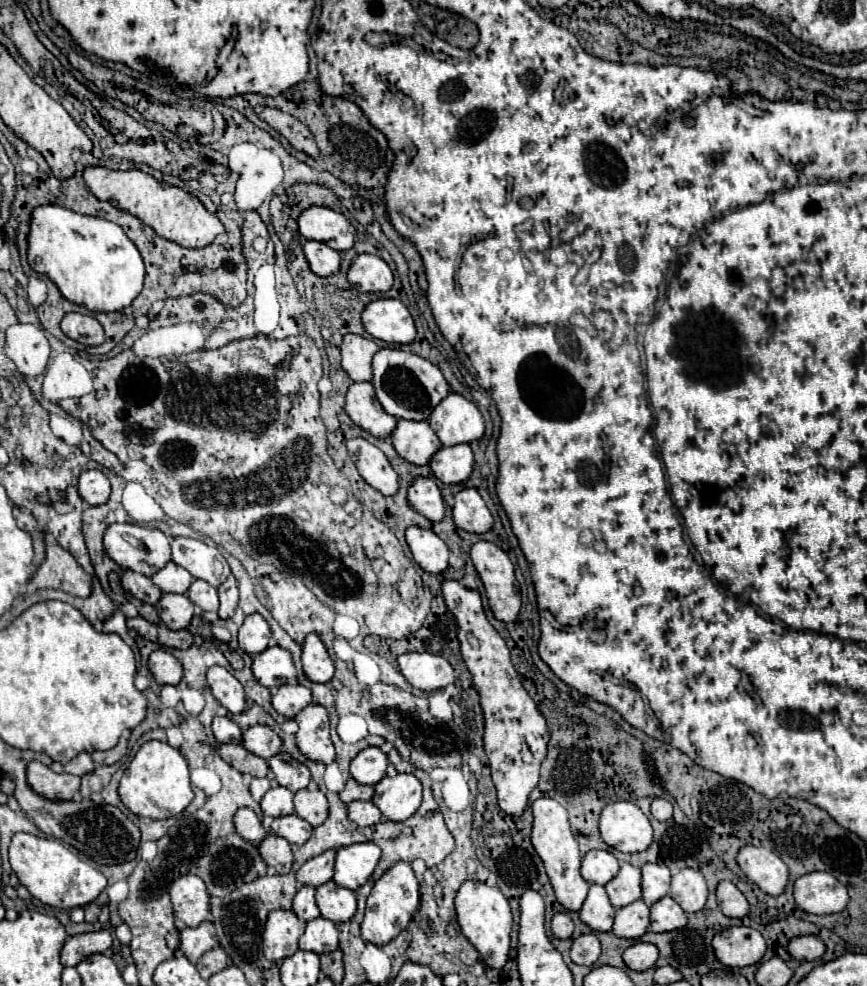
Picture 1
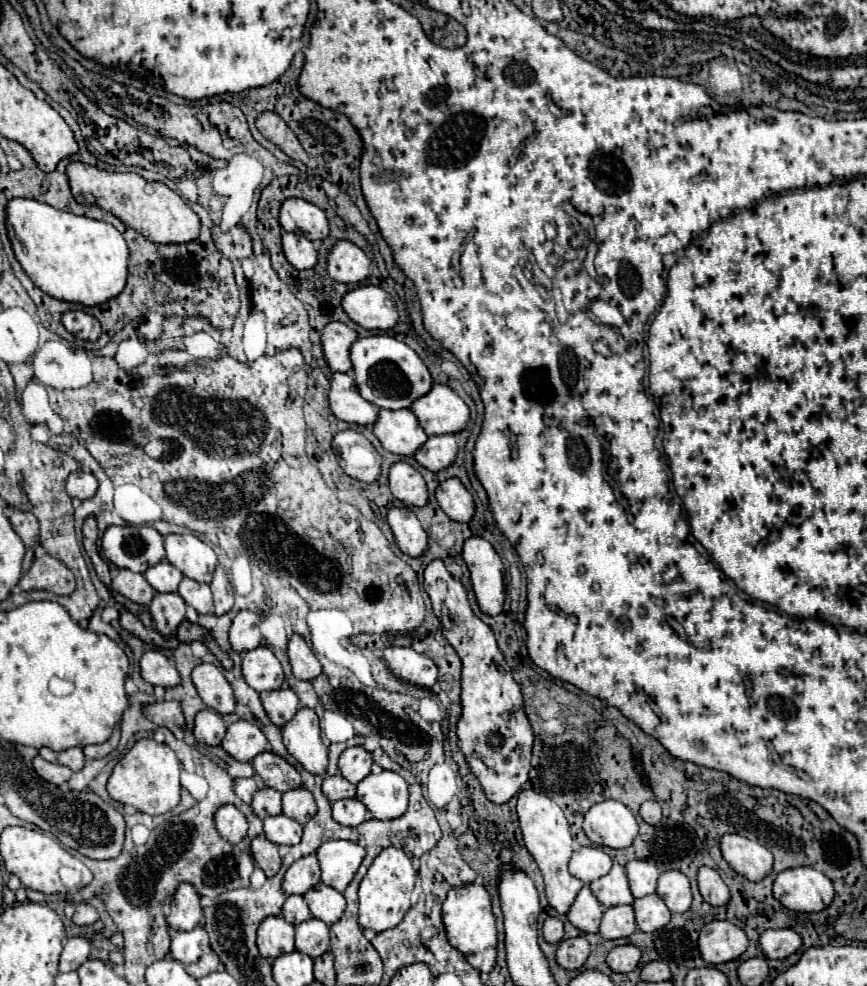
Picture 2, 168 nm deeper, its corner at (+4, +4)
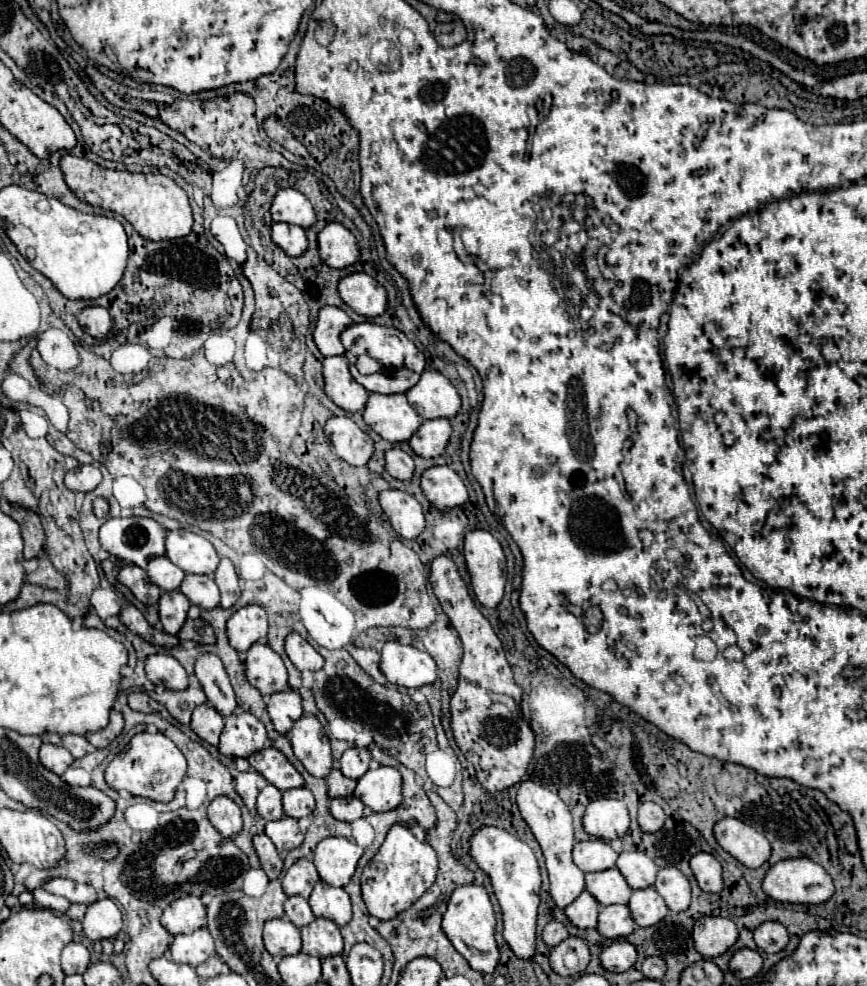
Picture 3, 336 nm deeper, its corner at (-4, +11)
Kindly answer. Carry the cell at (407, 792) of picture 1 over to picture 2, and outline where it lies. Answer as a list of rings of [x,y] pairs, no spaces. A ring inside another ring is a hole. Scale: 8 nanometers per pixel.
[[[381,771],[379,775],[371,773],[357,785],[357,799],[363,801],[363,805],[369,809],[369,813],[375,819],[397,819],[407,811],[409,805],[409,785],[407,781],[395,773],[395,771]]]

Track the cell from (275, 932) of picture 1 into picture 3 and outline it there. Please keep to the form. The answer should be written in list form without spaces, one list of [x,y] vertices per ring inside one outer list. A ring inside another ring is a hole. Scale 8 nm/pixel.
[[[275,918],[275,920],[265,922],[263,942],[265,942],[267,952],[277,960],[289,954],[297,954],[301,950],[299,928],[287,922],[287,918]]]

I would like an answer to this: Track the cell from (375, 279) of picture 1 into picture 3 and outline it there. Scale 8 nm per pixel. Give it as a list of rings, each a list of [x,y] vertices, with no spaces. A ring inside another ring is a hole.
[[[329,222],[317,234],[317,248],[321,260],[331,268],[347,268],[359,260],[355,236],[339,222]]]

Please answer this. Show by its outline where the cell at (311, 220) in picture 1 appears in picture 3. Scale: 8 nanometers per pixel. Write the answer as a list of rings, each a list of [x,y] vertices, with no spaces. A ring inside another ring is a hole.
[[[283,188],[271,202],[271,216],[275,222],[287,222],[301,228],[315,224],[315,210],[311,202],[295,188]]]

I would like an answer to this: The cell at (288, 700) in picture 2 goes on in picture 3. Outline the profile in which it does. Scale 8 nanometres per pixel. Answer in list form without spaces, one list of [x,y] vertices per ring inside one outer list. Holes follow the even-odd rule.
[[[283,690],[279,694],[267,696],[267,710],[273,728],[279,734],[287,734],[293,728],[293,724],[303,716],[301,698],[293,690]]]

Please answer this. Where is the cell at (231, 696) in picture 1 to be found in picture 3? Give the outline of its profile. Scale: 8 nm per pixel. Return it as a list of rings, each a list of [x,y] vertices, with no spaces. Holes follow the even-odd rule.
[[[207,652],[195,662],[195,676],[203,686],[207,702],[221,714],[229,716],[237,708],[237,700],[233,688],[229,684],[227,672],[223,670],[223,662],[219,656]]]

